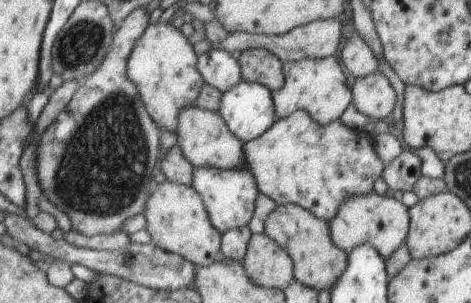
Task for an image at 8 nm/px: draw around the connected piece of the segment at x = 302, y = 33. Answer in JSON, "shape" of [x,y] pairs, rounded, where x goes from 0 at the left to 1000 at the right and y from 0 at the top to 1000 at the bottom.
{"shape":[[[696,63],[633,89],[628,99],[616,102],[605,116],[550,116],[550,109],[499,102],[490,106],[490,116],[486,112],[486,122],[473,142],[456,139],[450,129],[444,132],[450,145],[450,162],[518,172],[527,162],[561,158],[586,175],[605,205],[639,201],[652,191],[696,191],[711,182],[720,168],[720,155],[724,155],[724,135],[728,135],[728,76],[715,63]]]}

